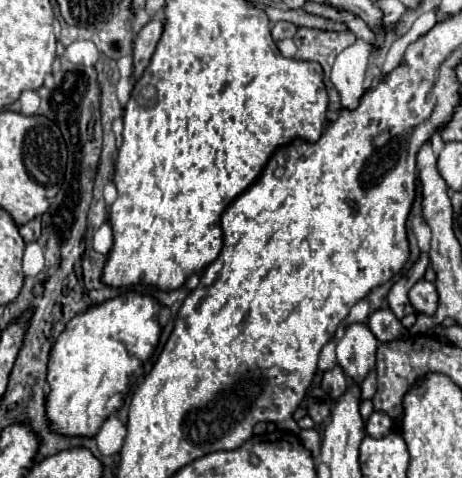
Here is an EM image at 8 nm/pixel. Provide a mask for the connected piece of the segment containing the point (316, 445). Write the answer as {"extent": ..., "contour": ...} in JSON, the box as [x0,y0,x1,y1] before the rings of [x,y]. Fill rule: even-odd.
{"extent":[301,429,321,455],"contour":[[[307,429],[307,431],[301,431],[301,441],[303,445],[311,451],[311,455],[319,455],[319,449],[321,449],[321,437],[315,429]]]}

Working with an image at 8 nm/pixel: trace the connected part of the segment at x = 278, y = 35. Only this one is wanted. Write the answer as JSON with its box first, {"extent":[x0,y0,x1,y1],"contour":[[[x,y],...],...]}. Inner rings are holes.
{"extent":[271,21,297,41],"contour":[[[279,21],[279,23],[275,23],[275,25],[271,27],[271,37],[273,37],[275,41],[285,39],[285,37],[293,37],[295,33],[297,33],[297,27],[295,27],[293,23],[287,23],[287,21]]]}

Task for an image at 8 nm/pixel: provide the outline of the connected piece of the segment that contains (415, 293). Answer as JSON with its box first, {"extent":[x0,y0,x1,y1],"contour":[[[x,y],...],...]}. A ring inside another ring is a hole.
{"extent":[409,279,437,315],"contour":[[[419,279],[409,291],[409,301],[419,313],[433,315],[435,309],[437,309],[437,289],[435,289],[435,285],[431,281]]]}

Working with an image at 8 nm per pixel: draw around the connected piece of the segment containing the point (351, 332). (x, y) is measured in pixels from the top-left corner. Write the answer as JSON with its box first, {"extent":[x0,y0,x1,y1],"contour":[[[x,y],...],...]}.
{"extent":[337,323,379,381],"contour":[[[365,323],[345,327],[343,337],[337,341],[337,361],[349,379],[363,381],[375,367],[375,351],[379,341]]]}

